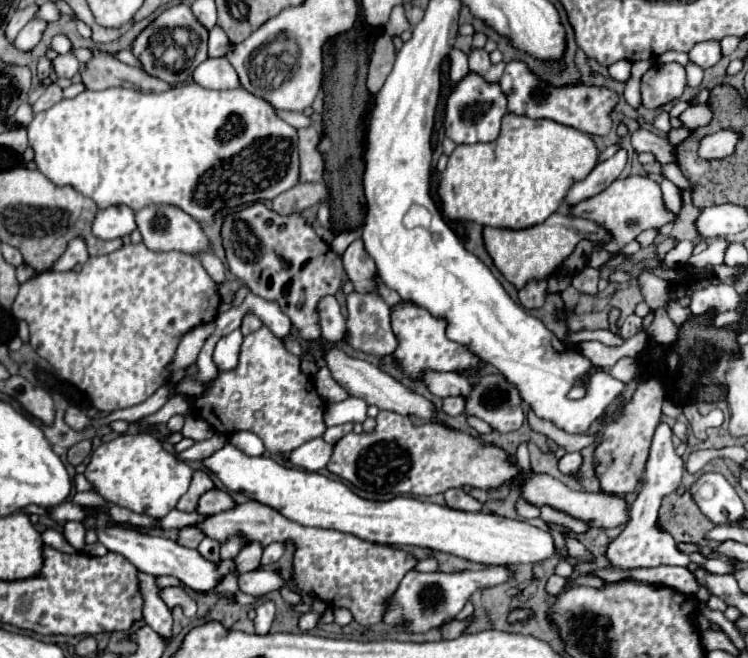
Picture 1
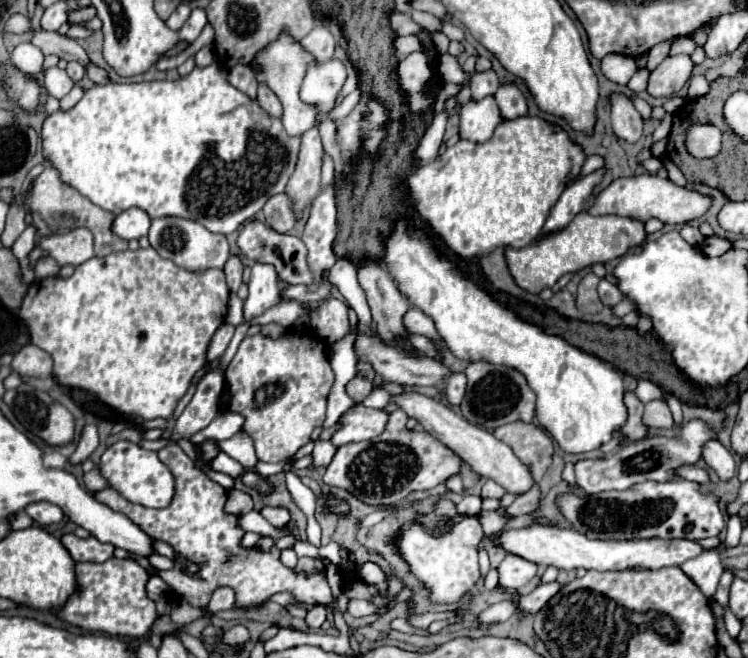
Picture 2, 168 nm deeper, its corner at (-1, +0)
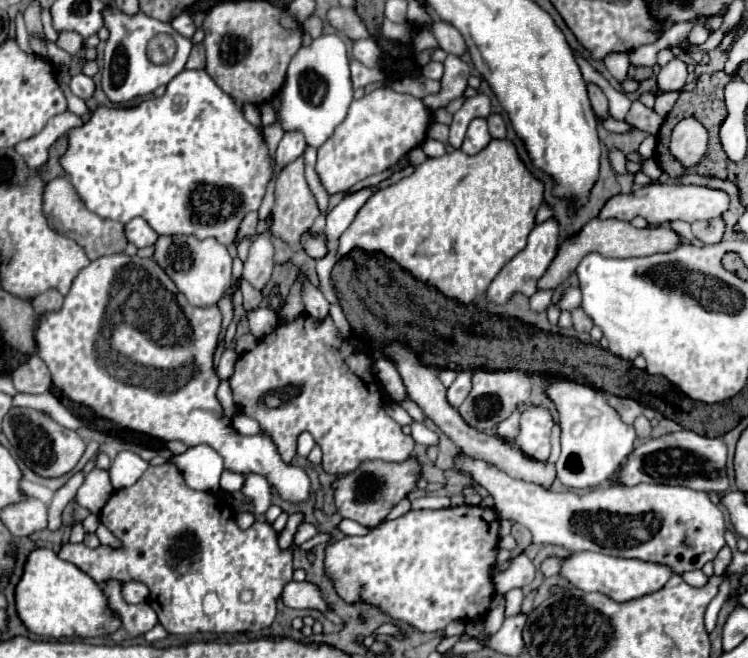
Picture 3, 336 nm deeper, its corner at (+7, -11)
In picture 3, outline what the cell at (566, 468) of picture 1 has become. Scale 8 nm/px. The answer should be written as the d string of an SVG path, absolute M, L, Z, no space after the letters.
M680 430L674 434L652 438L642 446L634 448L624 468L620 470L618 480L624 486L636 486L640 482L672 484L672 486L680 484L706 494L708 492L724 494L730 486L726 474L726 456L728 456L728 448L722 438L706 438L706 436L698 436L692 430Z

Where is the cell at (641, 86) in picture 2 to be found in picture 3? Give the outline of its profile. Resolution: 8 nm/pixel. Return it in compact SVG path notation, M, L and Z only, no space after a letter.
M614 52L614 54L610 54L610 56L604 58L604 64L606 64L608 72L610 72L618 82L622 82L622 80L626 78L626 74L628 74L630 60L628 60L628 56L626 56L624 52Z

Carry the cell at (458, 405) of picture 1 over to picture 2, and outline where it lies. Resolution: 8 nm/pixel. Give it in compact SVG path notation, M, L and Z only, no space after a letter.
M454 373L448 383L446 383L446 399L450 405L460 405L462 397L466 393L466 375L464 373Z

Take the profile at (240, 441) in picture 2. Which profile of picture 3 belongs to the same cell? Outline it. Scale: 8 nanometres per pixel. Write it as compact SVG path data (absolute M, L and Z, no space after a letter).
M246 474L246 482L244 482L242 492L244 492L246 498L252 500L254 514L264 514L270 508L272 490L270 490L268 482L262 476L258 476L258 474Z

